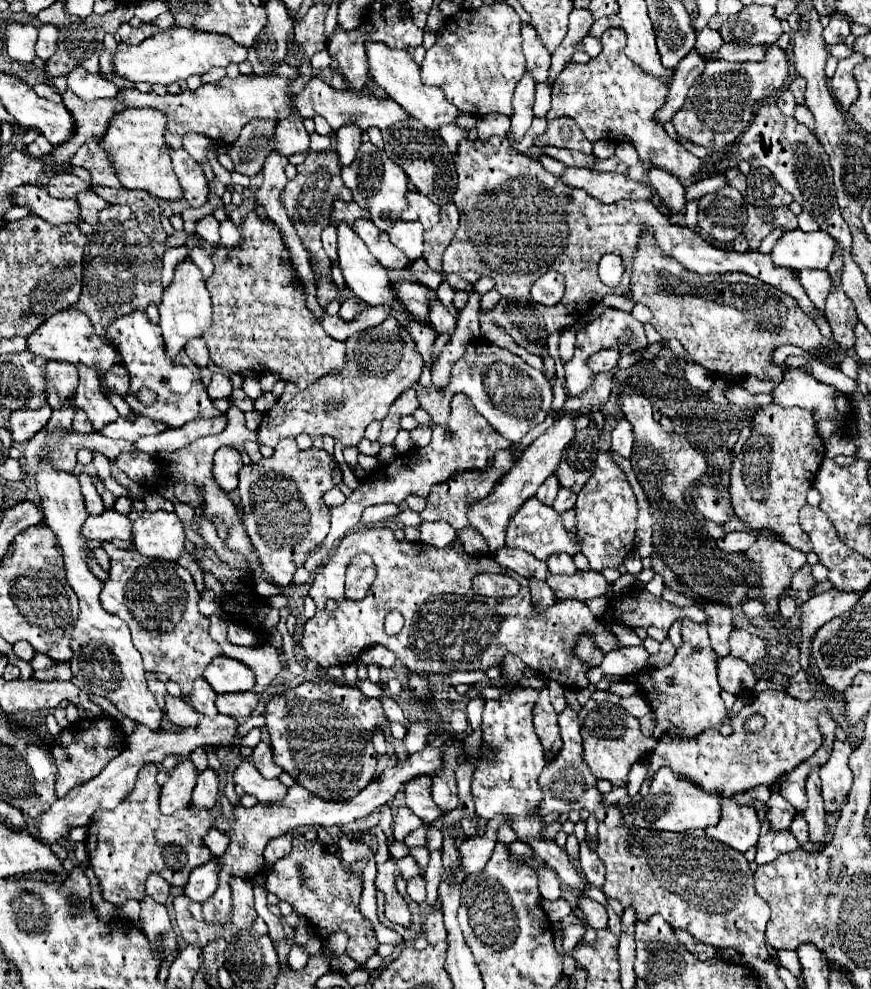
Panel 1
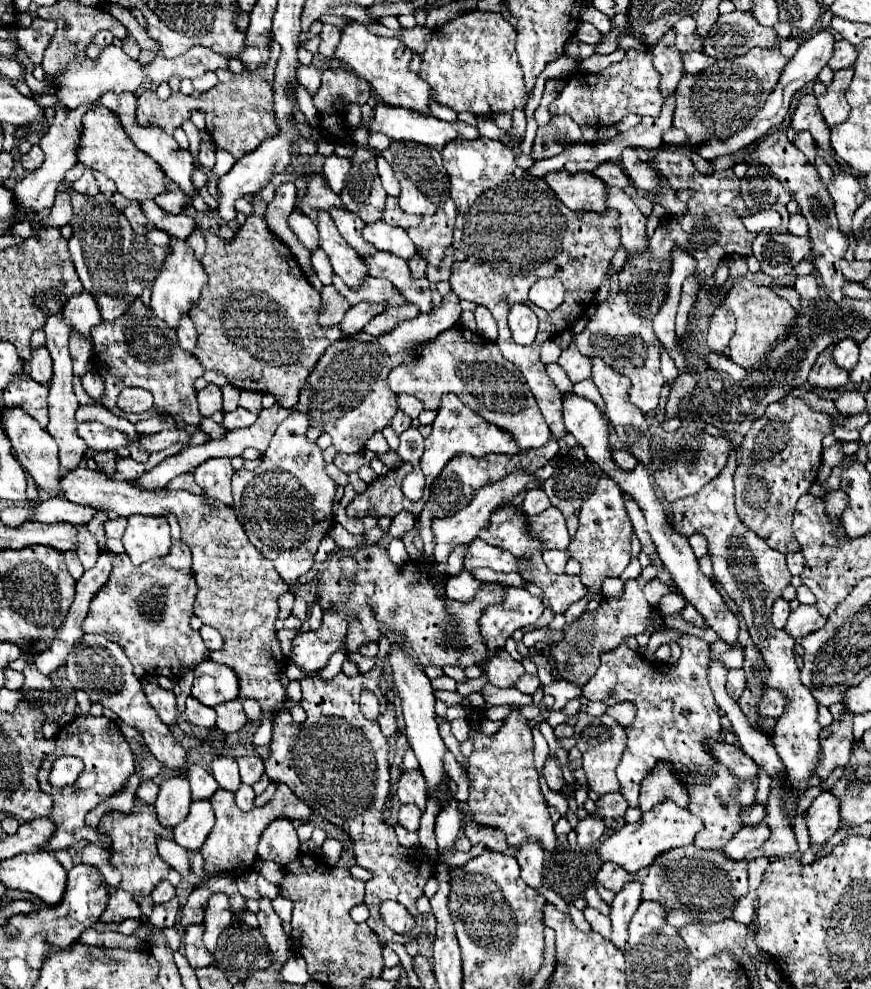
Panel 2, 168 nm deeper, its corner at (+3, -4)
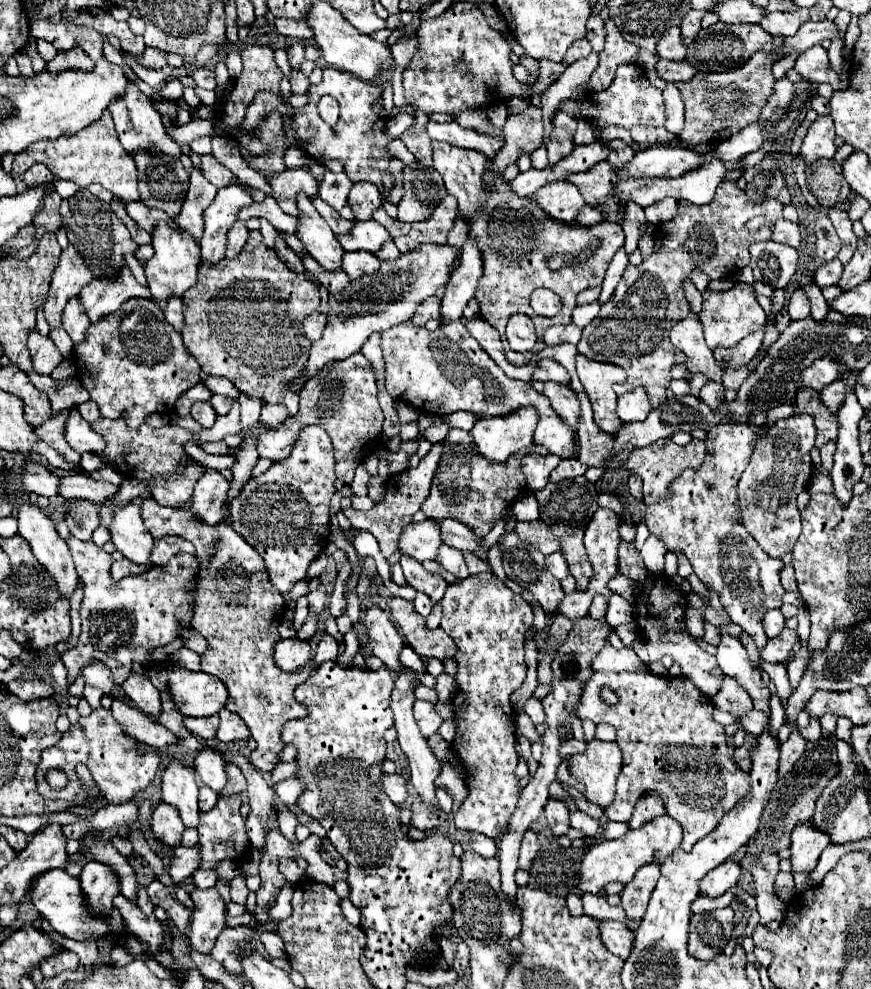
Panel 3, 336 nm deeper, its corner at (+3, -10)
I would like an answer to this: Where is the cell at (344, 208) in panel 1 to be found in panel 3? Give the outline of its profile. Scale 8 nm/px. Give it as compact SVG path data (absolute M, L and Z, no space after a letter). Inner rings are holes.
M286 169L278 175L266 177L266 181L272 187L272 197L280 205L284 213L297 216L296 191L304 191L308 197L314 197L318 193L318 183L306 169Z

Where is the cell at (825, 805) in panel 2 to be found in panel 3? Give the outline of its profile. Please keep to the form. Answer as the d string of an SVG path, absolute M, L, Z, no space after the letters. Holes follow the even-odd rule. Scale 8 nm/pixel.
M800 823L790 837L790 863L796 891L802 893L810 887L810 873L814 871L820 853L828 847L828 835L812 831L808 823Z

